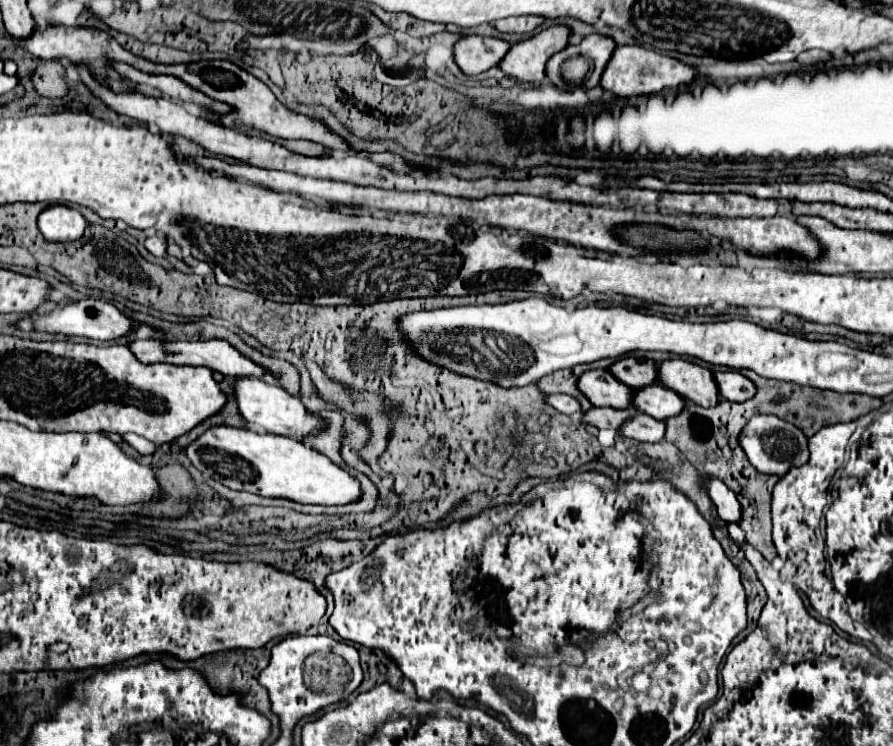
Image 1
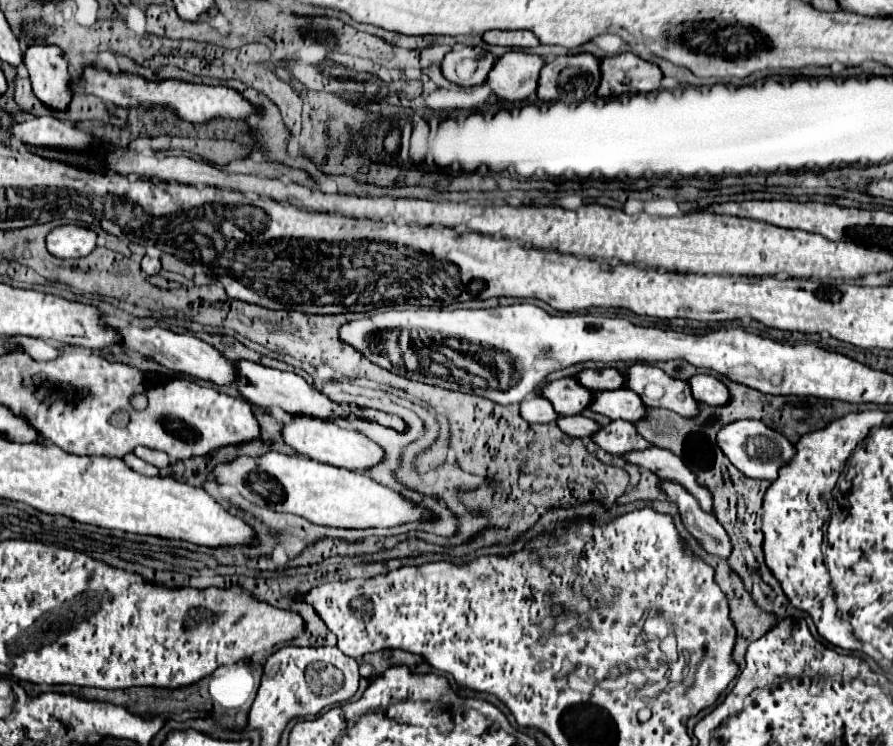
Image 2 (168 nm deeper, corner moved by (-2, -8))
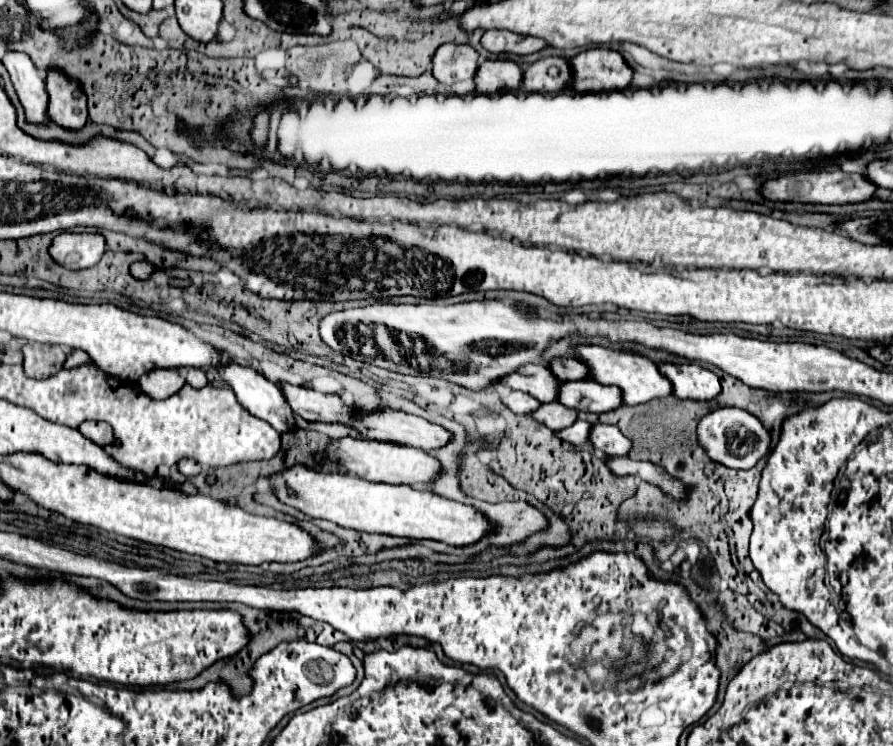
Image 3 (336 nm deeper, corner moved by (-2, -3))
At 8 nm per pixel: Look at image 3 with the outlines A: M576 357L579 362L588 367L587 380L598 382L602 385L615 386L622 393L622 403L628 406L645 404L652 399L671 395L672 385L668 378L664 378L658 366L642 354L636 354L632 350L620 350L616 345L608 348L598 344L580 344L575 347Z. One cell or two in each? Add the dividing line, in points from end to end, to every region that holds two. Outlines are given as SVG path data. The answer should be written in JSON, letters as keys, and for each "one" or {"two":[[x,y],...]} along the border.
{"A":"one"}

